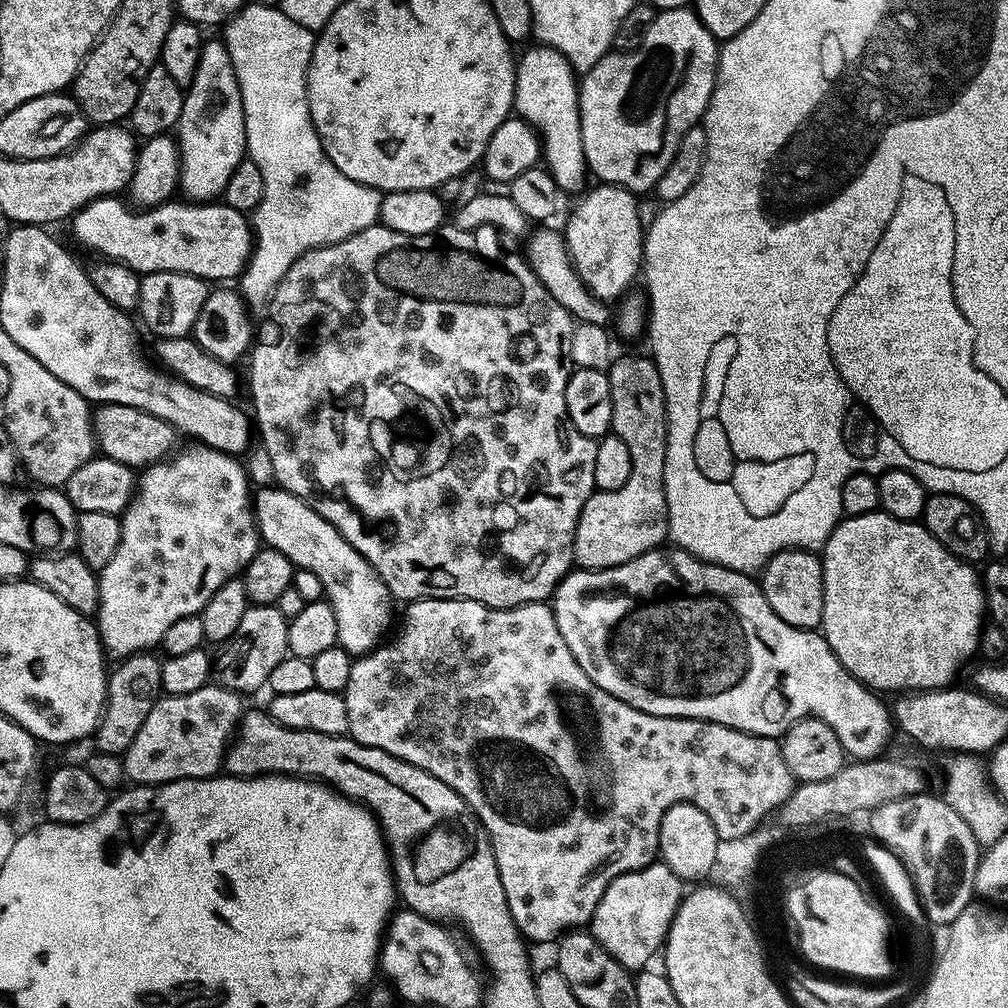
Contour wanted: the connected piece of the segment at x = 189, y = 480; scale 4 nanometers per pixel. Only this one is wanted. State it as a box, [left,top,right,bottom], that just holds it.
[94,442,261,658]

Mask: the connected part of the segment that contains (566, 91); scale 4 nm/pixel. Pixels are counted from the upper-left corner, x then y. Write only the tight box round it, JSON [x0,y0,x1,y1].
[514,46,589,194]

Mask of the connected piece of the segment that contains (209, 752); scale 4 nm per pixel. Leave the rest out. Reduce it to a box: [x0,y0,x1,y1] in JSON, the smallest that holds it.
[122,686,241,786]

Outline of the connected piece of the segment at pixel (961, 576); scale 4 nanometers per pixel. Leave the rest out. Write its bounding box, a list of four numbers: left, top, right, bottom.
[819,510,986,693]

